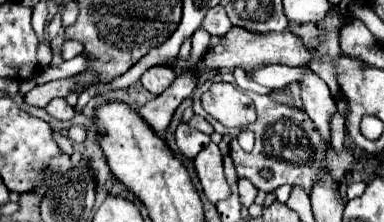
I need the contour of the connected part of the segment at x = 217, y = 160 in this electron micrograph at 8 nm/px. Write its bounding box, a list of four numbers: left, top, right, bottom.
[195,144,231,204]

